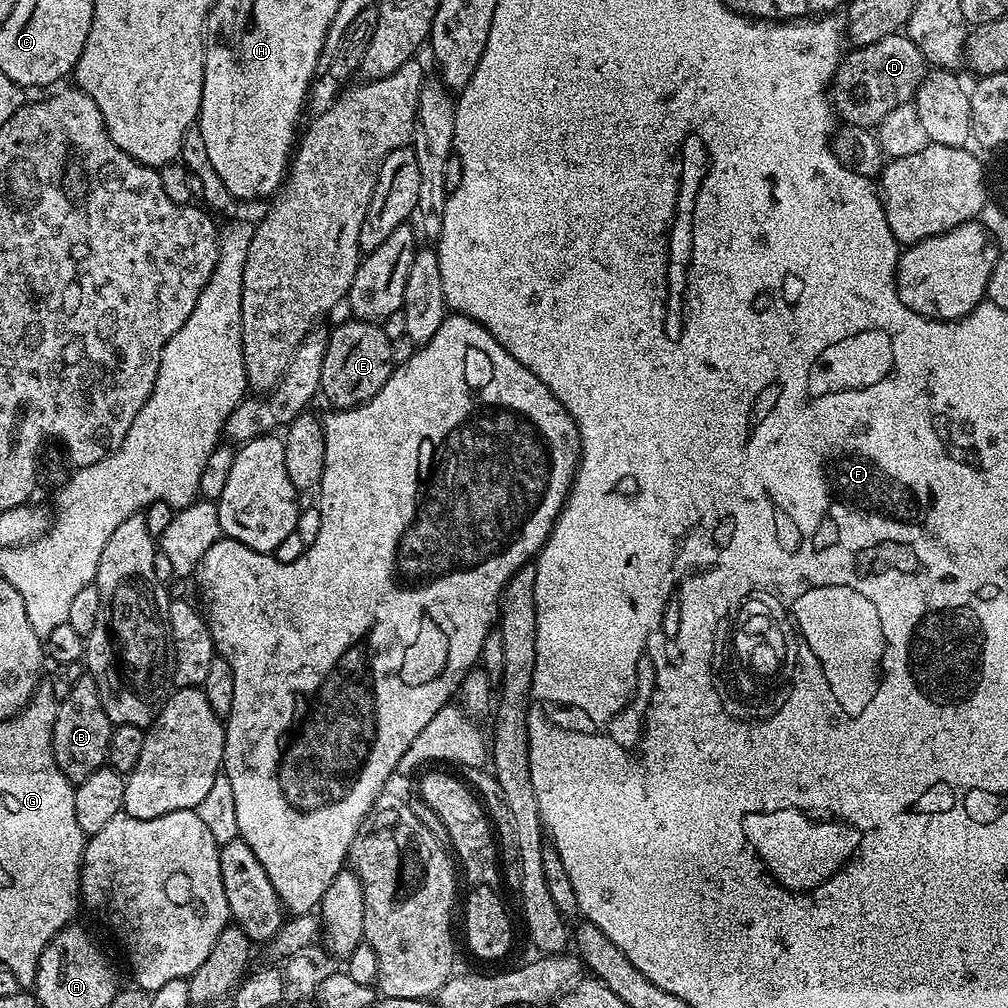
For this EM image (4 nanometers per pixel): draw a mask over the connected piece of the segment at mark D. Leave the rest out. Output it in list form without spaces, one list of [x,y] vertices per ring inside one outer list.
[[[906,34],[888,36],[872,45],[853,47],[851,51],[836,69],[830,85],[830,99],[837,117],[845,125],[872,130],[890,110],[915,101],[918,86],[922,86],[926,75],[926,61]]]

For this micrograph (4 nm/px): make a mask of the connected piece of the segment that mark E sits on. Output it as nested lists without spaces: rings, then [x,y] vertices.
[[[348,318],[345,324],[328,332],[326,354],[322,358],[320,392],[332,403],[333,409],[356,408],[374,398],[374,394],[386,386],[393,367],[392,341],[388,340],[383,327]]]

